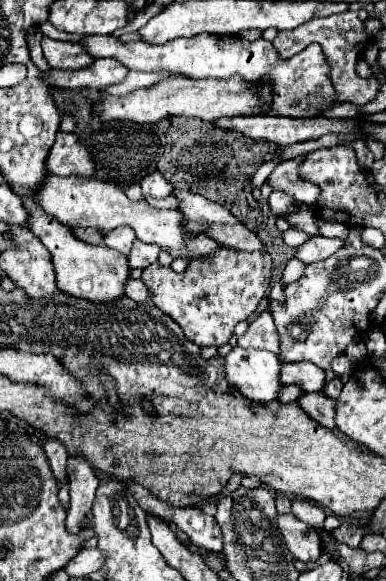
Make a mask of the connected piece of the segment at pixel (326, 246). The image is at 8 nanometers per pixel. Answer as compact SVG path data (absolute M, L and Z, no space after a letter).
M312 237L308 243L304 243L304 245L300 245L296 249L296 257L300 261L304 261L306 265L308 263L316 263L316 261L322 261L322 259L330 257L332 253L336 253L342 245L344 245L344 241L340 241L340 239Z

